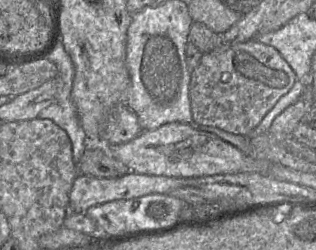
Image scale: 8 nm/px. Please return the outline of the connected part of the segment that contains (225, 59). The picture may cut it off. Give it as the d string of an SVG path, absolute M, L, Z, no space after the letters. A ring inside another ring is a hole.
M256 40L238 43L222 53L204 53L198 66L191 72L189 97L192 119L201 125L248 136L278 100L291 90L296 80L295 72L280 53Z

